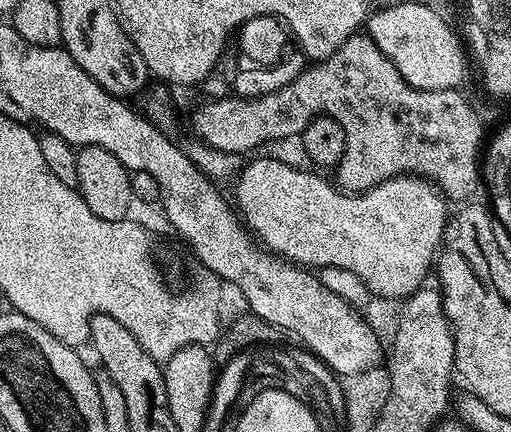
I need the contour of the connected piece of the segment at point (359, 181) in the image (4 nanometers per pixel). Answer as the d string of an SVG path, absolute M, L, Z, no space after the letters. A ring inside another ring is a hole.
M358 33L352 35L347 41L343 41L343 45L339 45L339 49L335 49L335 53L331 53L331 57L319 61L319 69L313 71L311 75L317 75L317 87L329 87L327 99L335 99L335 105L343 105L343 133L345 134L345 148L343 149L343 157L337 162L335 168L336 186L343 191L349 192L349 183L353 183L353 193L365 191L367 188L373 188L377 183L382 183L388 179L395 178L396 175L415 175L422 179L428 179L434 187L441 190L441 194L446 200L453 199L468 200L476 187L479 187L479 160L483 154L483 140L486 138L485 131L481 128L481 119L477 116L477 111L464 99L460 94L460 90L451 91L424 91L418 87L412 87L409 82L399 73L399 69L395 69L395 65L387 56L379 49L379 45L375 45L375 41L369 38L368 34Z

